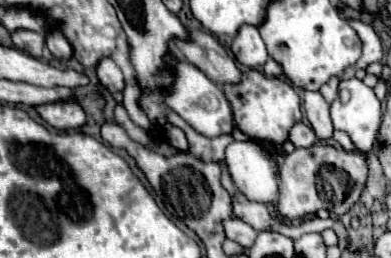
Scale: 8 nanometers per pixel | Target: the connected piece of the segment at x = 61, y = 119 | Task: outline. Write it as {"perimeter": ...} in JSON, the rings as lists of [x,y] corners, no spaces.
{"perimeter":[[[77,99],[47,103],[35,109],[55,129],[79,129],[85,125],[85,113],[77,103]]]}

